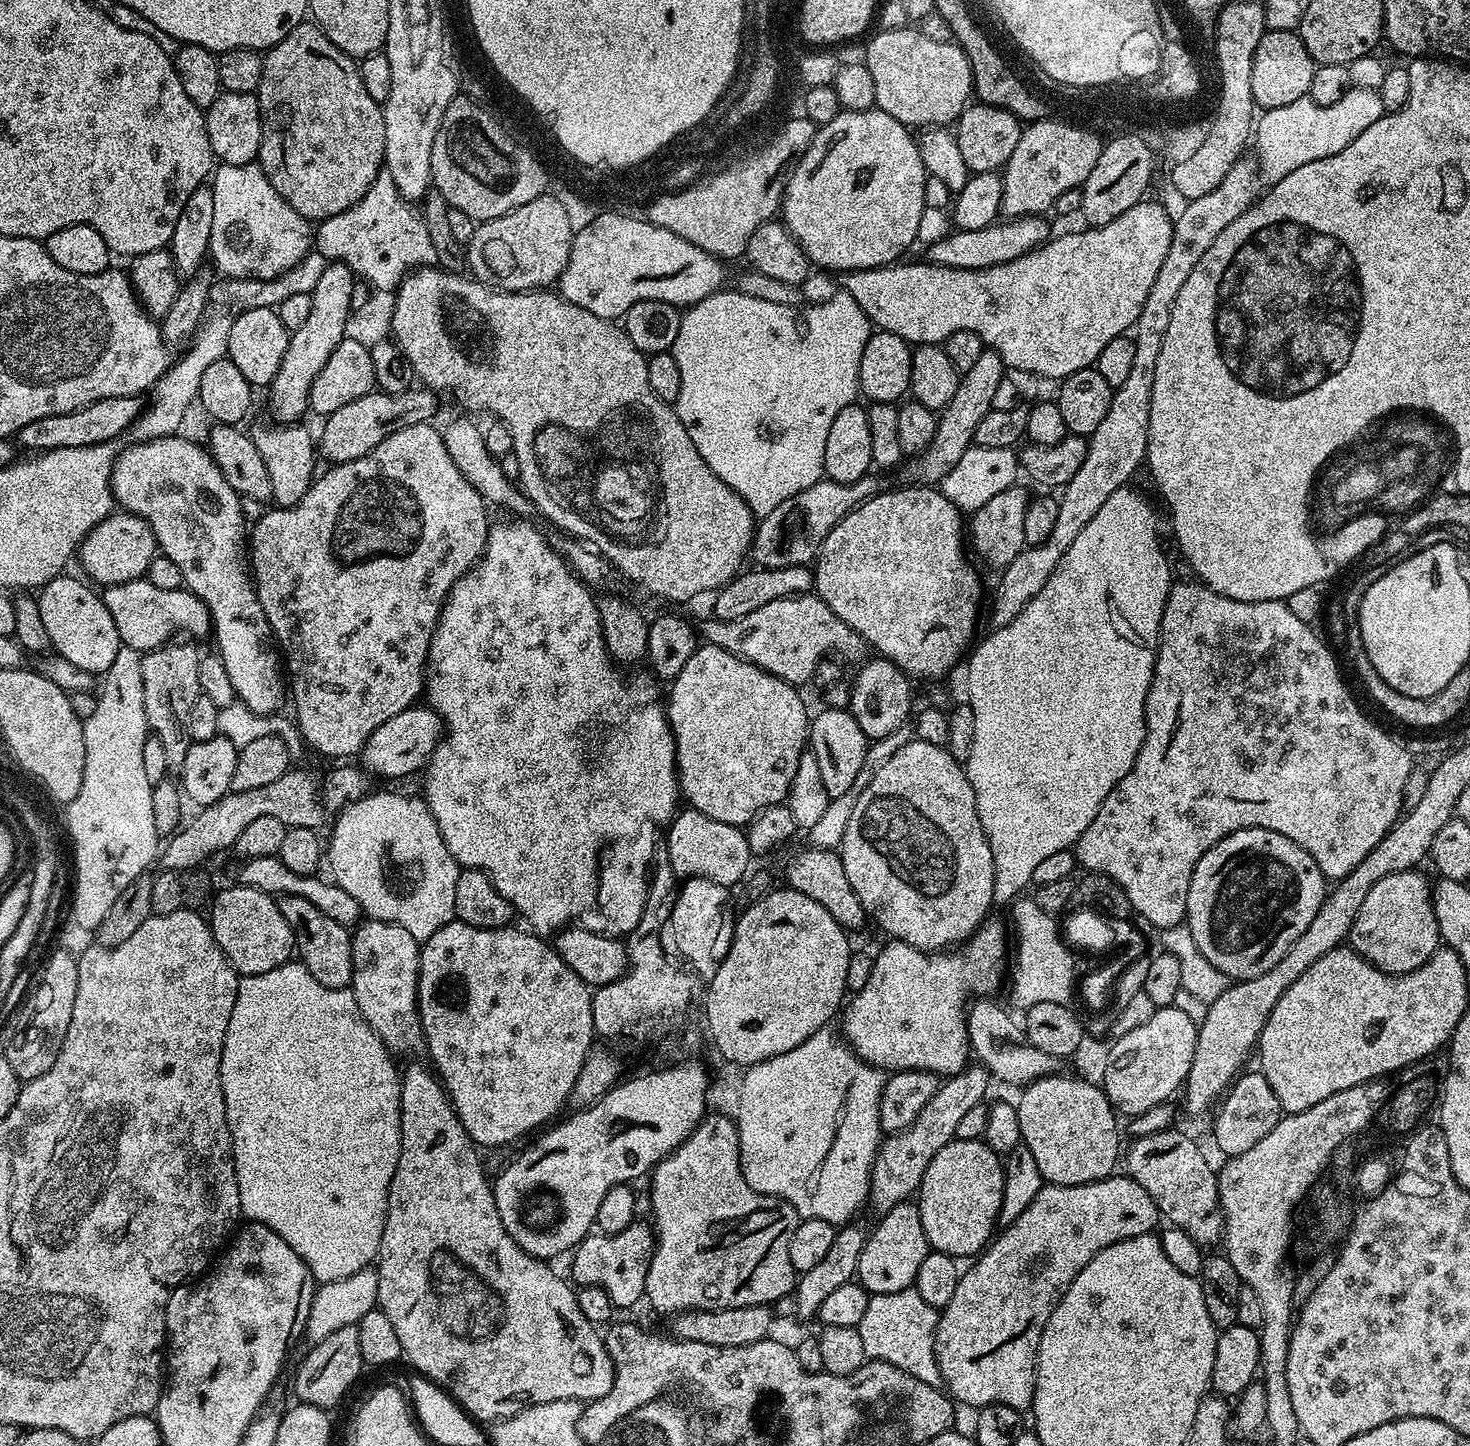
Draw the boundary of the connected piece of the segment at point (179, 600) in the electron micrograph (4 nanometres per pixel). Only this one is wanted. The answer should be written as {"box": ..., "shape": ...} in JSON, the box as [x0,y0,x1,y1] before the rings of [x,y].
{"box":[102,578,213,654],"shape":[[[141,578],[109,584],[103,589],[102,599],[106,610],[110,610],[110,618],[114,618],[114,626],[118,626],[121,645],[133,648],[141,654],[152,652],[173,639],[175,632],[185,632],[185,637],[204,636],[213,631],[212,611],[207,603],[198,599],[195,594],[184,588],[178,590],[162,590],[154,586],[148,579]]]}

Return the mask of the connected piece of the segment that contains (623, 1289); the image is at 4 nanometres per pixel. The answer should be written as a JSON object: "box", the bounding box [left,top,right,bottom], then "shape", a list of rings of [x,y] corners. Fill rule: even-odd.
{"box":[571,1222,654,1309],"shape":[[[633,1222],[626,1230],[613,1236],[589,1234],[582,1243],[577,1244],[571,1253],[572,1276],[577,1285],[598,1287],[606,1290],[617,1309],[628,1308],[641,1302],[646,1286],[646,1274],[654,1251],[654,1232],[641,1222]]]}

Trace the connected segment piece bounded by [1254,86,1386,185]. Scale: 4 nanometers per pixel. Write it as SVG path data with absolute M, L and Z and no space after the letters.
M1375 87L1348 89L1334 106L1318 106L1313 100L1302 99L1290 102L1290 106L1269 108L1264 116L1254 124L1254 159L1259 167L1260 175L1269 185L1277 184L1290 170L1298 170L1298 166L1306 166L1306 162L1314 162L1318 158L1330 158L1330 154L1338 154L1338 150L1346 150L1362 130L1374 126L1378 118L1385 116L1382 98Z

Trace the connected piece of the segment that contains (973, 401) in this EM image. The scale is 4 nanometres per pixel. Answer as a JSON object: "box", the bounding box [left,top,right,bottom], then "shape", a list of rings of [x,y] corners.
{"box":[907,350,1006,486],"shape":[[[985,350],[978,357],[978,362],[963,373],[960,384],[951,389],[946,403],[939,413],[935,430],[934,441],[920,455],[911,457],[907,461],[908,472],[913,476],[915,483],[920,486],[936,484],[956,466],[962,454],[973,445],[977,432],[978,422],[986,418],[986,414],[991,410],[994,402],[994,390],[998,387],[998,382],[1006,378],[1006,365],[1004,359],[999,354],[991,350]]]}

